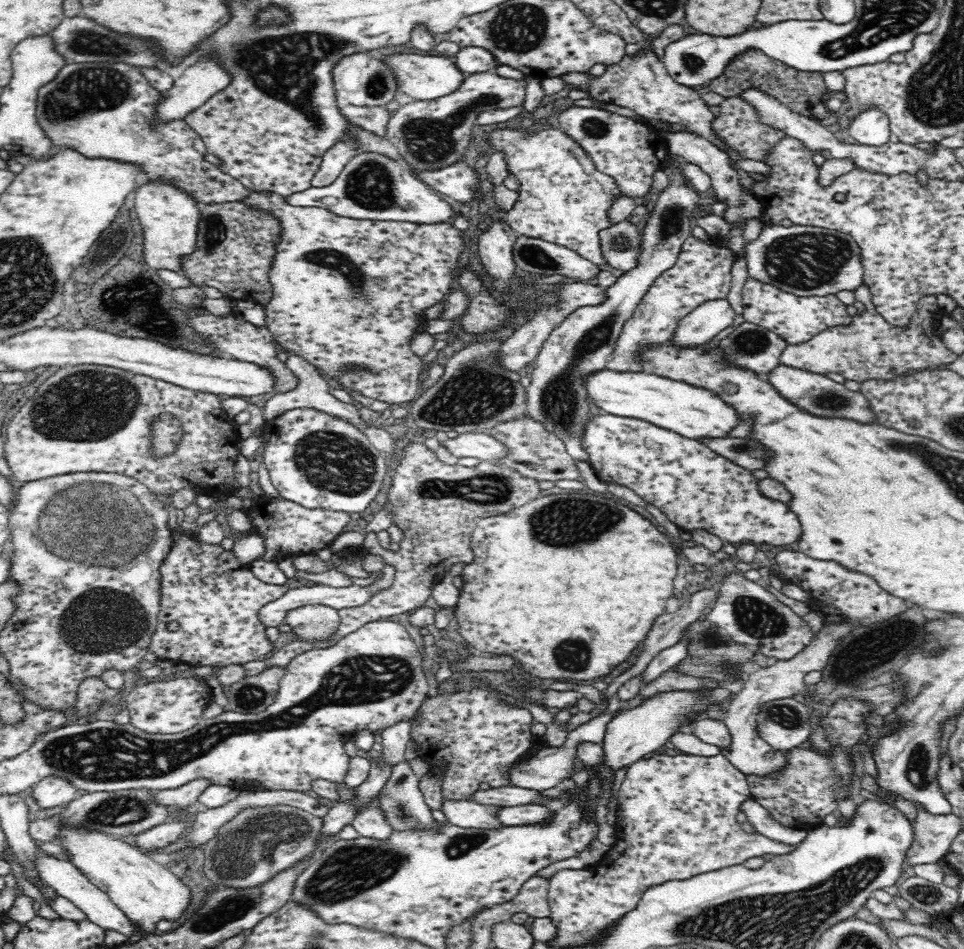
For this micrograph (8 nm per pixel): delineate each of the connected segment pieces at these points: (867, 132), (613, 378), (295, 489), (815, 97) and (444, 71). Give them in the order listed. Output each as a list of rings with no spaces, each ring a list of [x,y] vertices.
[[[871,104],[850,120],[848,132],[862,145],[883,146],[893,139],[889,126],[888,115]]]
[[[608,368],[600,370],[591,373],[585,379],[585,390],[592,404],[607,414],[650,422],[654,426],[670,430],[686,438],[724,438],[734,426],[738,426],[739,418],[737,418],[737,413],[730,406],[726,405],[714,392],[691,386],[686,382],[676,382],[668,378],[661,378],[644,371],[620,373]]]
[[[292,408],[267,421],[263,461],[280,497],[305,506],[362,512],[380,491],[388,466],[368,437],[345,419],[315,408]]]
[[[748,48],[742,54],[734,56],[724,66],[723,73],[709,81],[709,89],[723,97],[738,97],[744,88],[759,88],[764,92],[772,93],[774,98],[783,102],[790,110],[815,119],[823,126],[830,126],[836,122],[836,113],[831,115],[826,113],[824,90],[827,86],[823,73],[793,69],[756,48]]]
[[[397,53],[382,56],[394,71],[397,78],[398,91],[412,96],[417,101],[431,101],[435,98],[452,94],[458,90],[464,78],[464,73],[456,66],[450,56],[418,55],[415,53]]]

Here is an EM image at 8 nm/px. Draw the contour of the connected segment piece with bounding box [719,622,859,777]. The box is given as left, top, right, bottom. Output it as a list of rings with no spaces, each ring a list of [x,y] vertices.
[[[858,623],[823,625],[823,629],[812,639],[812,642],[805,646],[794,658],[790,660],[774,660],[769,667],[749,675],[744,681],[742,690],[730,700],[726,708],[725,725],[730,733],[730,744],[720,748],[720,753],[738,768],[746,776],[773,777],[779,773],[787,764],[787,755],[782,750],[776,750],[764,739],[760,738],[756,729],[756,716],[764,702],[782,698],[792,698],[794,694],[806,695],[804,676],[810,670],[822,670],[826,666],[826,660],[830,658],[830,652],[834,646],[850,634],[850,630],[858,628]]]

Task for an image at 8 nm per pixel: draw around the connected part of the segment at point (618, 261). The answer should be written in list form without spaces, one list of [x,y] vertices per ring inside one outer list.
[[[628,221],[611,224],[598,234],[602,257],[607,265],[616,270],[630,270],[636,266],[636,256],[640,254],[641,228]]]

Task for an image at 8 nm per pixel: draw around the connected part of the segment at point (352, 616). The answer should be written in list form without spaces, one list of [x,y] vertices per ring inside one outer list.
[[[405,441],[399,448],[397,459],[399,465],[392,477],[387,508],[393,508],[393,524],[404,533],[404,539],[399,542],[400,550],[393,552],[382,548],[370,532],[362,539],[362,546],[369,554],[382,556],[392,566],[395,573],[392,584],[370,596],[362,606],[340,609],[338,632],[329,641],[291,641],[272,655],[264,657],[268,666],[285,667],[295,656],[315,648],[328,648],[367,622],[424,607],[433,585],[446,576],[450,566],[458,562],[467,565],[474,560],[468,526],[474,526],[476,520],[524,506],[544,494],[534,479],[490,461],[482,461],[474,467],[458,463],[446,465],[425,444]]]

